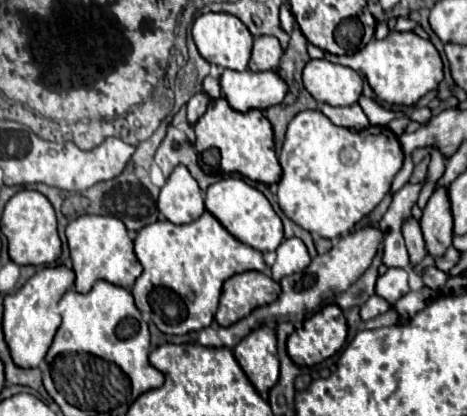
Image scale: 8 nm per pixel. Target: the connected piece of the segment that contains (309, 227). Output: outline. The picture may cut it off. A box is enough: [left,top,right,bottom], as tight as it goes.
[276,111,404,239]

